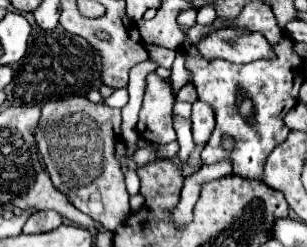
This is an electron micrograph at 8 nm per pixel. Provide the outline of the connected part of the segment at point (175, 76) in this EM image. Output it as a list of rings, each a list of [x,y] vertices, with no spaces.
[[[177,52],[177,58],[173,62],[173,68],[171,68],[171,82],[173,82],[173,96],[177,96],[177,92],[187,84],[189,80],[189,74],[187,74],[187,68],[185,68],[185,54],[183,52]]]

